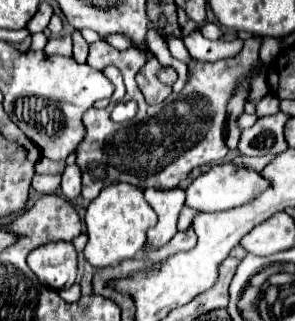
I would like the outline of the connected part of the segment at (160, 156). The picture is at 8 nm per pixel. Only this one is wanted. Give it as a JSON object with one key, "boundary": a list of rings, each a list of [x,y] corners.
{"boundary":[[[248,38],[244,42],[244,48],[240,54],[232,56],[232,58],[222,58],[216,62],[202,62],[196,58],[190,58],[188,70],[190,70],[190,80],[186,82],[184,90],[180,94],[170,94],[170,98],[166,98],[166,102],[150,106],[146,104],[142,92],[138,90],[134,76],[136,72],[148,62],[148,52],[146,50],[138,50],[138,48],[128,48],[128,50],[116,50],[112,46],[108,46],[106,42],[94,42],[90,44],[90,54],[88,54],[88,64],[97,70],[103,70],[104,66],[114,64],[122,76],[124,76],[124,84],[126,84],[126,100],[134,100],[138,104],[138,112],[136,116],[126,122],[126,124],[118,124],[112,122],[108,118],[108,108],[106,110],[96,110],[90,108],[84,116],[84,124],[86,124],[86,138],[82,140],[82,146],[78,146],[76,150],[76,164],[82,170],[82,198],[86,200],[94,200],[98,196],[98,192],[114,182],[130,182],[134,186],[144,188],[176,188],[182,180],[188,178],[188,174],[194,168],[200,168],[204,164],[210,162],[220,162],[224,160],[224,156],[228,154],[228,146],[224,142],[224,126],[226,126],[226,104],[228,100],[234,96],[238,84],[242,80],[250,80],[250,91],[248,102],[258,101],[264,98],[270,88],[266,86],[266,64],[260,60],[260,46],[262,40],[260,38]]]}

